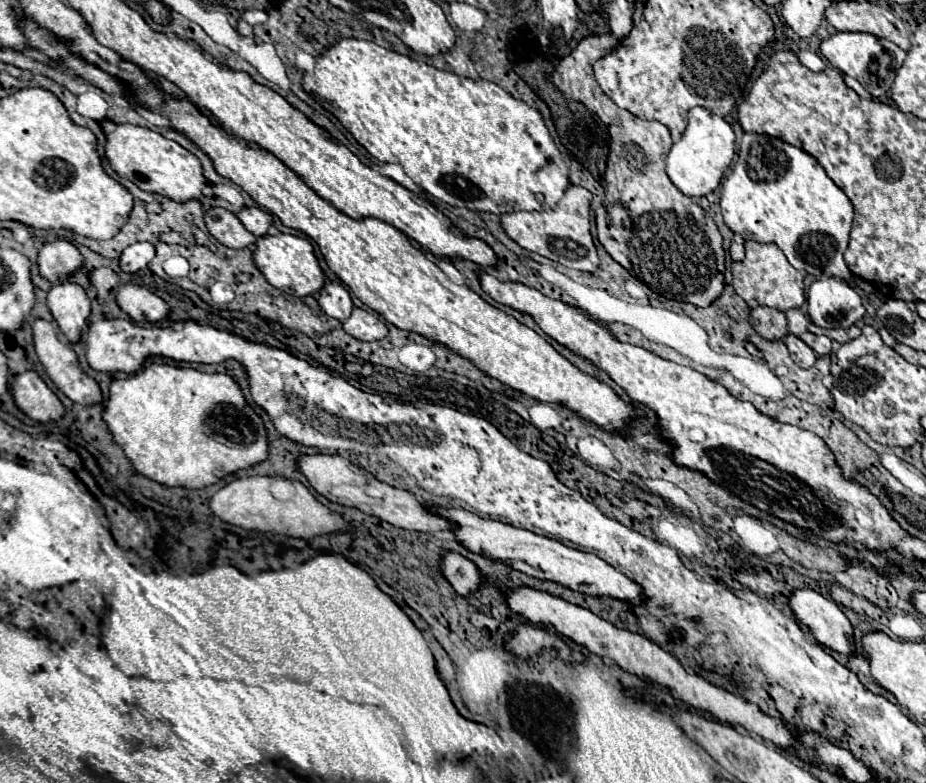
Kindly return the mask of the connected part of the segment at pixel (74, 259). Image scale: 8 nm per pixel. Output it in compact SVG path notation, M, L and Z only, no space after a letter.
M57 238L39 250L37 266L43 278L49 282L61 282L83 266L83 256L75 244Z

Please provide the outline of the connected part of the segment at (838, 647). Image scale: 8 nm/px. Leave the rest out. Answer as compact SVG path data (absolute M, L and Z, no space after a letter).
M809 588L793 592L789 600L795 616L811 628L819 644L839 654L857 654L853 626L835 602Z

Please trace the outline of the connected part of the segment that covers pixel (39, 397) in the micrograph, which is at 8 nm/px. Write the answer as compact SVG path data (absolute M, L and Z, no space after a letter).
M35 370L23 372L13 382L13 398L15 404L37 422L47 420L61 420L65 414L65 408L57 394L47 388L47 384L39 378Z

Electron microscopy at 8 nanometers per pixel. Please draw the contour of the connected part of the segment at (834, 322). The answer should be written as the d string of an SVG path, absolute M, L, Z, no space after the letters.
M841 278L815 280L807 290L807 312L821 328L849 328L863 314L861 296Z

